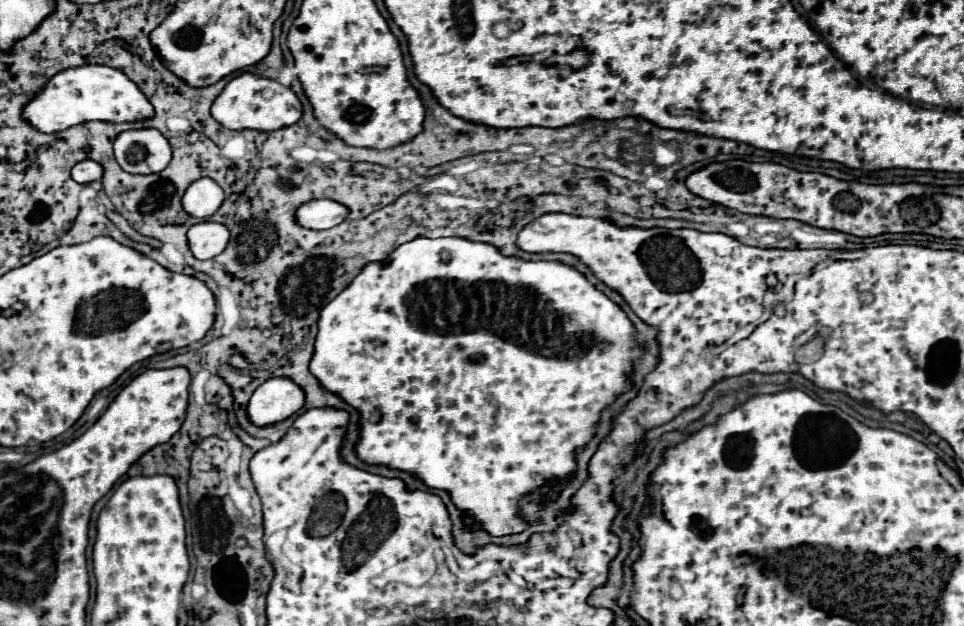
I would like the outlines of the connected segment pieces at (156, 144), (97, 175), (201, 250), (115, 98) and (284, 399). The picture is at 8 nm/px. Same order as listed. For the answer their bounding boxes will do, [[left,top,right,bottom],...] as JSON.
[[114,128,172,174],[72,160,102,184],[188,222,228,260],[22,64,154,134],[246,378,304,426]]

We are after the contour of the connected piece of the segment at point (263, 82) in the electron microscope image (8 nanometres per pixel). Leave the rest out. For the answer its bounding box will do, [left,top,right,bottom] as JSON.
[210,72,302,132]

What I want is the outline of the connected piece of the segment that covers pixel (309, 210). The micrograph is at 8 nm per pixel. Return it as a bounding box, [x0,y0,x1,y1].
[296,200,348,230]

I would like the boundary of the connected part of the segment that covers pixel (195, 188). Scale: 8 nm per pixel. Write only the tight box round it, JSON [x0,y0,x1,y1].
[182,178,224,220]

